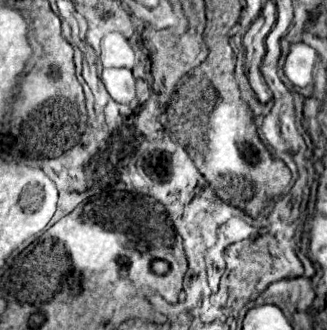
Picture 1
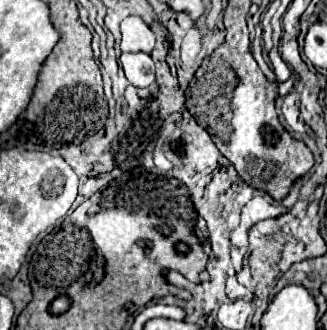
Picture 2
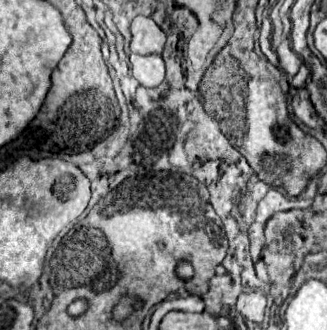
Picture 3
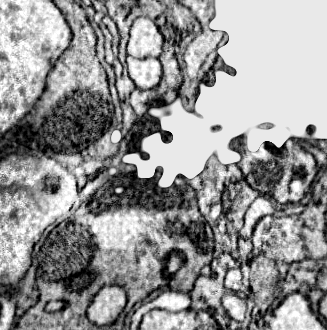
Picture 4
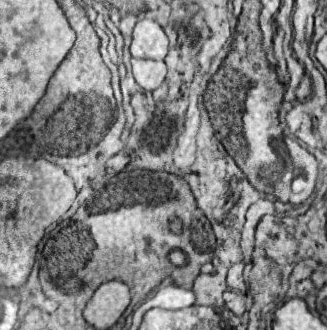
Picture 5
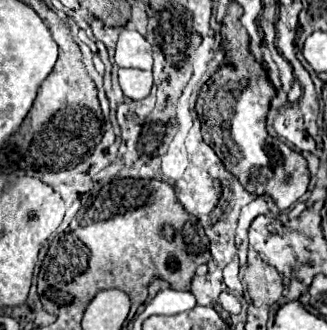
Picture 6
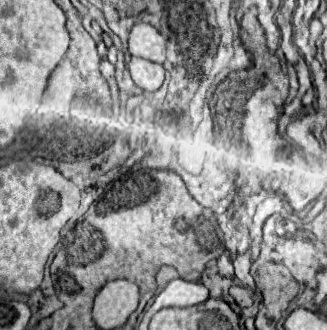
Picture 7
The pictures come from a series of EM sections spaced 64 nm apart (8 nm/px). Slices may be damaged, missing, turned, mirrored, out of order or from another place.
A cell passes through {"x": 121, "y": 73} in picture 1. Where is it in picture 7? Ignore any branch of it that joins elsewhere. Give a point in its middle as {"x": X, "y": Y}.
{"x": 149, "y": 76}

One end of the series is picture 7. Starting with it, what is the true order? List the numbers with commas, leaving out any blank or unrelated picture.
7, 6, 5, 4, 3, 2, 1

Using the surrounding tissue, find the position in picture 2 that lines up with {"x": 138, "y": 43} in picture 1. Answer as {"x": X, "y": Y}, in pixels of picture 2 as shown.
{"x": 154, "y": 26}

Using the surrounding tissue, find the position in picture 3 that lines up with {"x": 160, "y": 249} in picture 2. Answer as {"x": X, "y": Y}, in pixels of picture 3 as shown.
{"x": 175, "y": 247}

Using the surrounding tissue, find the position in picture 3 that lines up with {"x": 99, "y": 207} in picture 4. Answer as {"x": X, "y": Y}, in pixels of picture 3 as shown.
{"x": 112, "y": 208}

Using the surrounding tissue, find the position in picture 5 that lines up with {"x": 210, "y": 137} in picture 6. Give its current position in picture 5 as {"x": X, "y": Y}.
{"x": 223, "y": 133}

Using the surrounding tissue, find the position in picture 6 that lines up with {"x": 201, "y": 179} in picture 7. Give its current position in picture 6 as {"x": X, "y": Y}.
{"x": 185, "y": 185}

